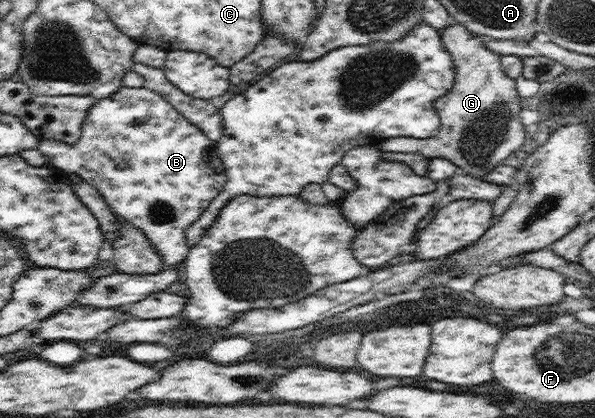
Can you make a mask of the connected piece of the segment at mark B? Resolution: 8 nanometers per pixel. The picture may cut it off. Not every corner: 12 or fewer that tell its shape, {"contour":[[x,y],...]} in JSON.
{"contour":[[122,85],[41,139],[166,268],[226,185],[212,140]]}

